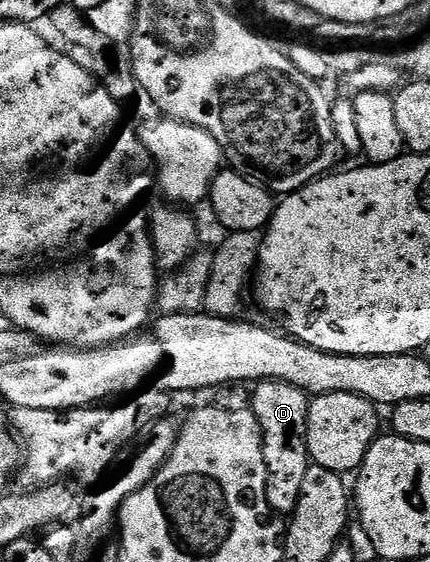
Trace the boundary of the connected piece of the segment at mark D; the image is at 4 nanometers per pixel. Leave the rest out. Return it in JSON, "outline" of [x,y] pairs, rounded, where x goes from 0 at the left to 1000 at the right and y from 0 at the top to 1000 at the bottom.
{"outline":[[[605,680],[588,689],[588,694],[586,728],[609,763],[609,788],[614,790],[619,881],[628,891],[628,906],[640,916],[672,918],[684,913],[688,897],[698,890],[698,872],[707,868],[707,847],[726,826],[716,804],[716,783],[712,781],[723,710],[698,690],[688,690],[670,680]]]}

